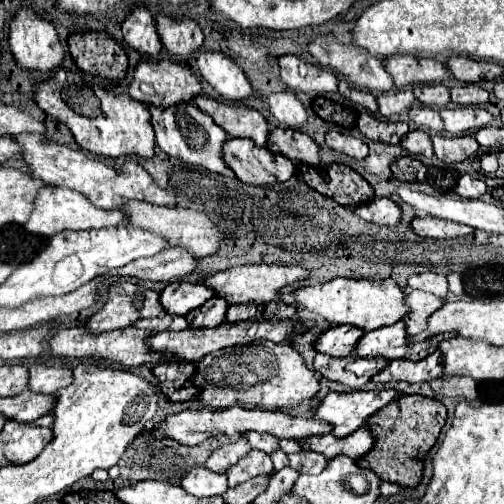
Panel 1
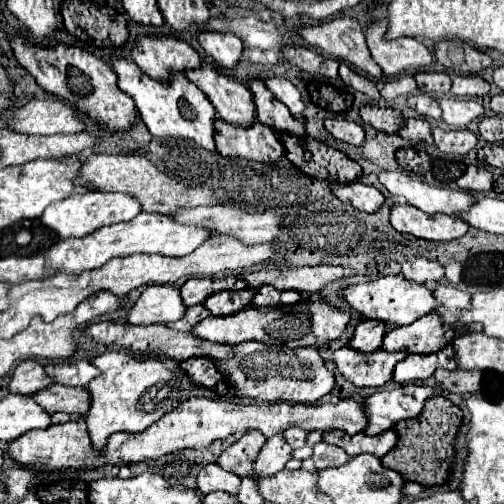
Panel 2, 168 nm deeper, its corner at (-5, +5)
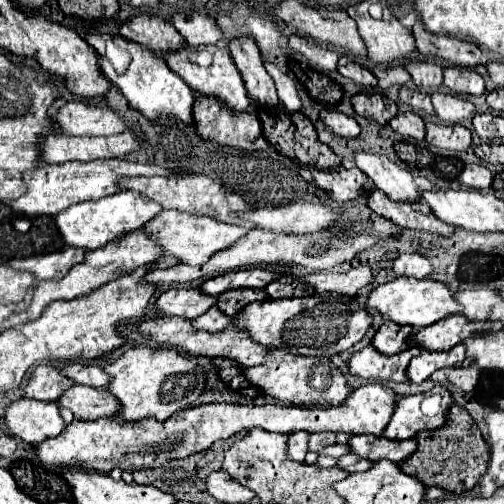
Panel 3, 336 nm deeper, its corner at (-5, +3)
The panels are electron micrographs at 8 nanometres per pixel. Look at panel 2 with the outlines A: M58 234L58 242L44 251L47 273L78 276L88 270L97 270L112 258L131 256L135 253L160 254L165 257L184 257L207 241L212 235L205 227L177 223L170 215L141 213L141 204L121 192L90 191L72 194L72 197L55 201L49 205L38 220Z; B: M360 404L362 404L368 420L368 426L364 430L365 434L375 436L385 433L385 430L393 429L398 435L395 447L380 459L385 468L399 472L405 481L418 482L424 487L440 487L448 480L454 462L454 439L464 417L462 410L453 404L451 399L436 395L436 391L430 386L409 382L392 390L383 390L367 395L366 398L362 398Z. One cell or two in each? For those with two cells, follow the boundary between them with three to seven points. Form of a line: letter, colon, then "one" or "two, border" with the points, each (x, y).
A: two, border (140, 213), (126, 221), (102, 225), (84, 236), (59, 238)
B: two, border (435, 395), (432, 395), (423, 404), (421, 410), (414, 417), (400, 420), (392, 428)

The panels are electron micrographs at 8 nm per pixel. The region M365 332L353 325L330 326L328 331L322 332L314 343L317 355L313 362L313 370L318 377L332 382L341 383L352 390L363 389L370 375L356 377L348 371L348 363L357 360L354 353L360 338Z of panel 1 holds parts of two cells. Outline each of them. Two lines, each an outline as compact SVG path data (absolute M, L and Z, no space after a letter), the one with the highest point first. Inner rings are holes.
M353 325L330 326L322 332L314 343L316 352L325 353L332 357L348 357L355 352L356 345L365 332Z
M317 352L312 368L320 378L328 379L332 382L336 381L336 383L346 385L346 387L350 387L352 390L361 390L366 381L370 379L370 375L356 377L352 371L346 369L348 363L356 361L357 358L355 353L348 357L332 357L331 355Z

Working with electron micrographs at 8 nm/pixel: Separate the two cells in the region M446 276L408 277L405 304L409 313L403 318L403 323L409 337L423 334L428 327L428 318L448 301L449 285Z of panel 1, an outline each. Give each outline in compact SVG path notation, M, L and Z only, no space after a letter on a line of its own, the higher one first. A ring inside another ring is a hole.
M447 275L442 277L408 277L407 289L426 291L433 293L433 295L440 296L440 298L448 301L449 299L449 285L447 283Z
M411 290L405 297L409 313L403 318L409 337L423 334L428 327L428 318L445 305L445 299L426 291Z

